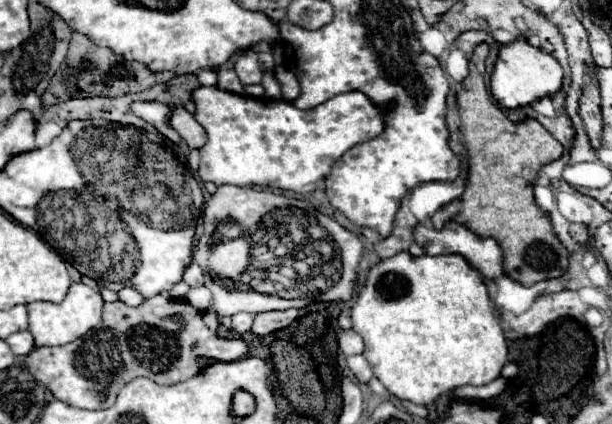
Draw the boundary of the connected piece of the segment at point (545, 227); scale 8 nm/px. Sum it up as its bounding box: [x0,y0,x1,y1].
[433,45,569,285]

